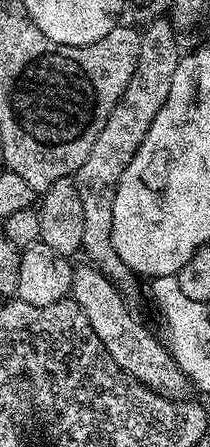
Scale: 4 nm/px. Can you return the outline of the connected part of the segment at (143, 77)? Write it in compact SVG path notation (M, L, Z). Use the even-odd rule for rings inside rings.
M171 19L149 20L143 25L134 78L130 78L106 126L102 126L102 134L98 134L94 150L90 150L90 158L82 162L74 177L78 186L78 198L82 198L83 255L88 255L87 259L113 282L120 282L123 276L129 275L128 268L120 261L112 245L114 194L122 178L122 170L130 166L130 158L134 158L138 146L142 146L142 138L146 138L150 122L154 122L158 110L162 110L166 102L166 94L170 94L170 82L174 82L174 70L178 70L182 55L182 49L176 45L176 36L178 32L172 27Z

